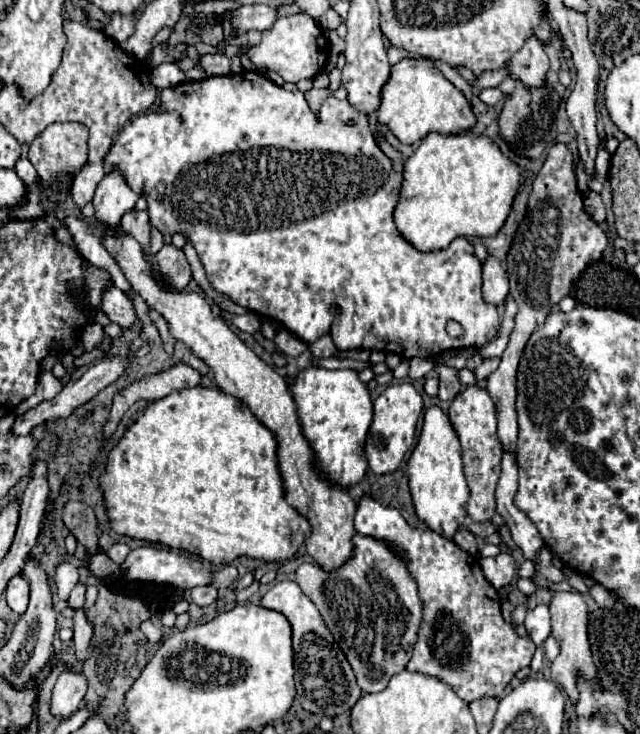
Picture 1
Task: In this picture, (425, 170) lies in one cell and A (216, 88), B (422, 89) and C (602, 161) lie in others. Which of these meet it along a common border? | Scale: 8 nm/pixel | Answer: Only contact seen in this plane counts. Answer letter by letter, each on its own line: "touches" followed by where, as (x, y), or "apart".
A: touches (404, 236)
B: touches (442, 134)
C: apart

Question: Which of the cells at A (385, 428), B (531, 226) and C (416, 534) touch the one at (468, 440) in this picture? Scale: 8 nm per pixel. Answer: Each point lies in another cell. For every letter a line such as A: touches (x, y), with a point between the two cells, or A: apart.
A: apart
B: touches (496, 419)
C: apart

